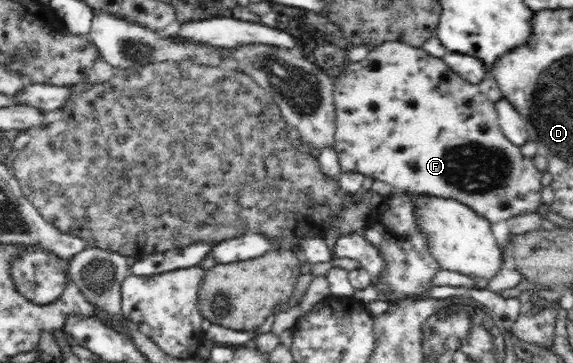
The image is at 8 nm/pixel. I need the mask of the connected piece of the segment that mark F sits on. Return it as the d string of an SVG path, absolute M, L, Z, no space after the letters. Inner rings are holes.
M382 41L382 43L370 48L368 57L360 62L349 62L343 72L335 81L334 98L334 121L336 129L334 133L337 156L341 163L342 172L360 172L365 177L373 180L379 179L394 187L394 190L426 193L429 196L443 197L444 199L463 202L468 208L491 224L501 221L508 221L511 217L519 216L522 213L536 212L540 204L540 193L542 191L542 172L534 166L531 158L526 158L520 152L520 146L514 145L504 134L499 126L495 102L490 101L479 89L478 85L465 81L455 71L452 71L443 58L435 58L423 47L410 45L405 42Z

